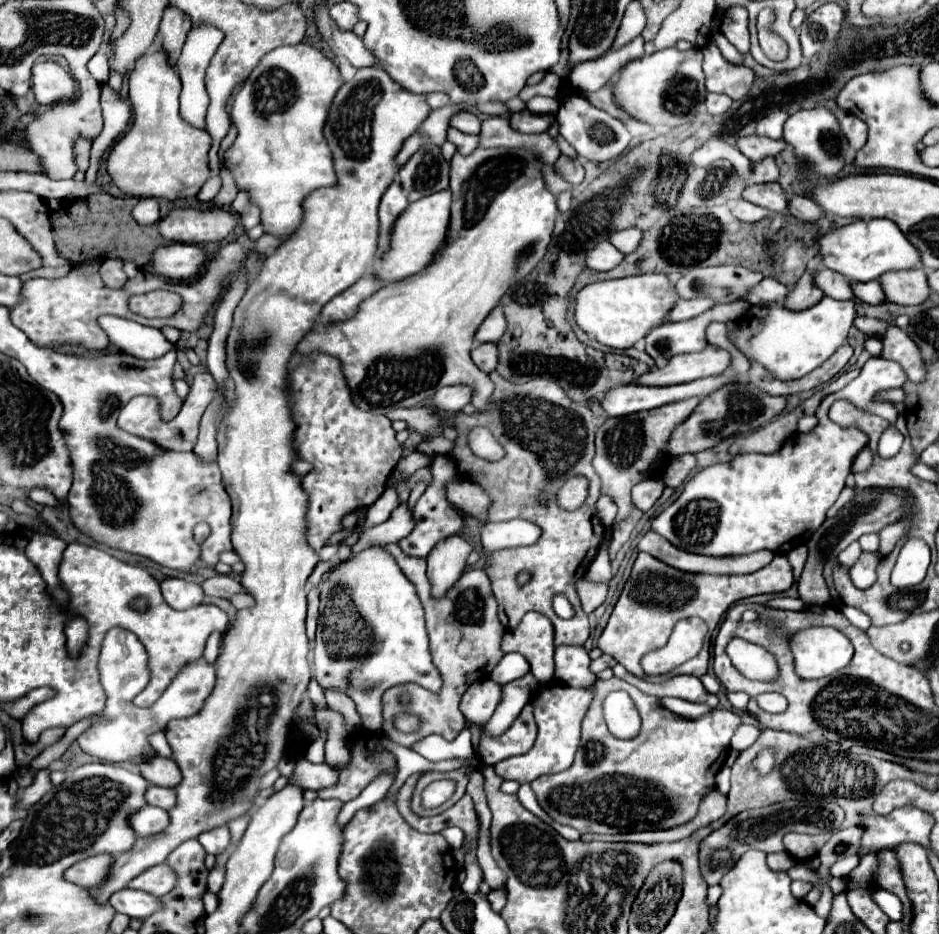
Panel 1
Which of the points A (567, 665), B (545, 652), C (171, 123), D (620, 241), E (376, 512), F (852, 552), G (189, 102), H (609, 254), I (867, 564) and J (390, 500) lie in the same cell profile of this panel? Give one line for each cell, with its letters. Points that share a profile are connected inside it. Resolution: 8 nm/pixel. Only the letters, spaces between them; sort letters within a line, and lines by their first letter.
A
B
C
D
E J
F
G
H
I

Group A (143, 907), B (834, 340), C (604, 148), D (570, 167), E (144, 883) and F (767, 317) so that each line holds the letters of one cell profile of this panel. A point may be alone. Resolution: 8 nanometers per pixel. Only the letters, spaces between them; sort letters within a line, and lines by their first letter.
A
B F
C
D
E

